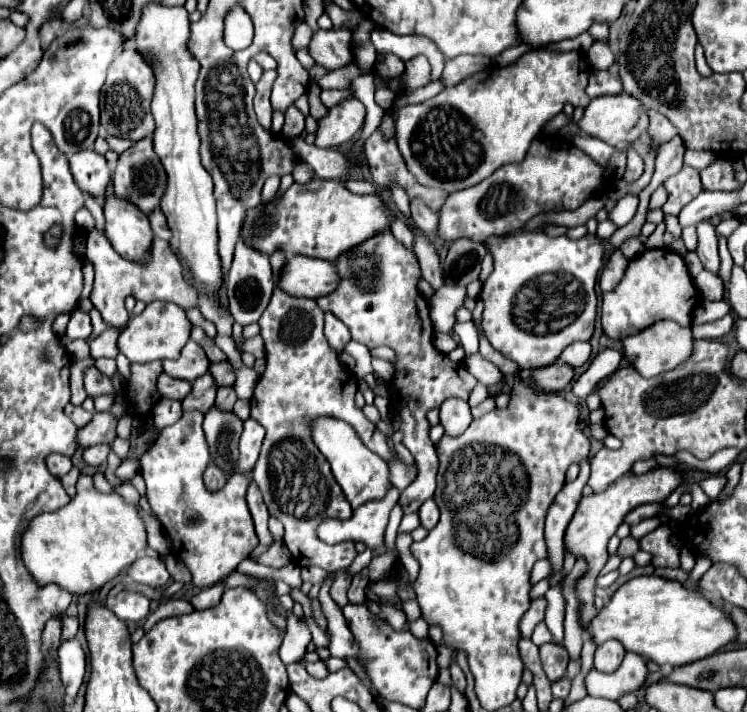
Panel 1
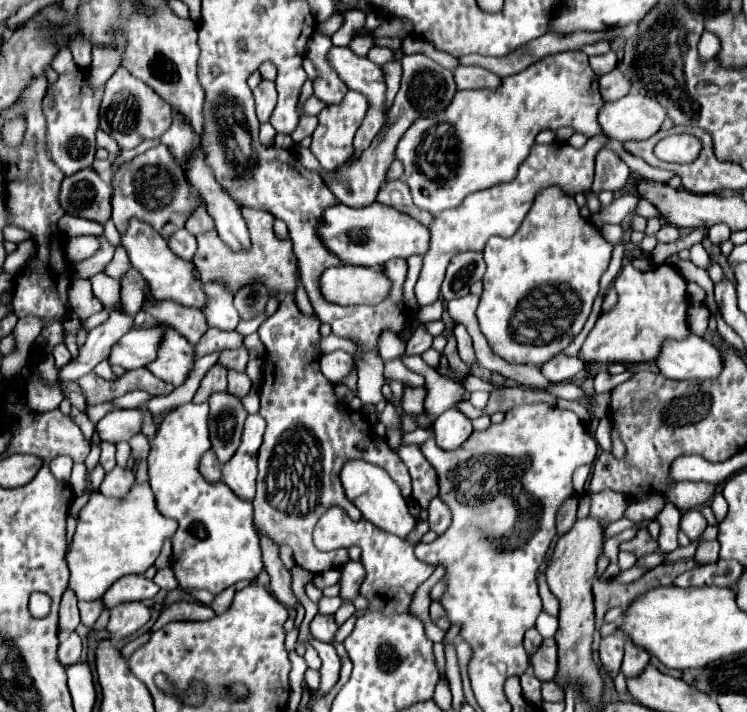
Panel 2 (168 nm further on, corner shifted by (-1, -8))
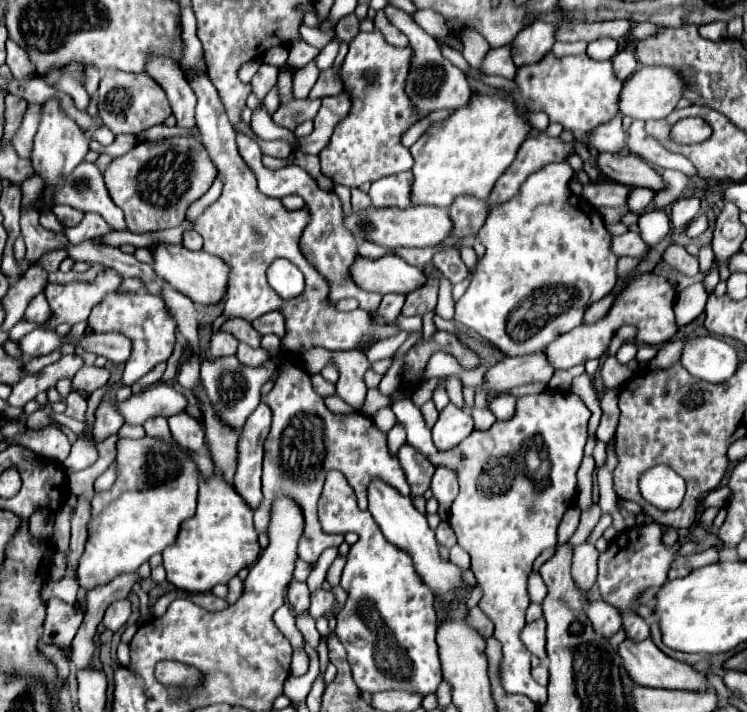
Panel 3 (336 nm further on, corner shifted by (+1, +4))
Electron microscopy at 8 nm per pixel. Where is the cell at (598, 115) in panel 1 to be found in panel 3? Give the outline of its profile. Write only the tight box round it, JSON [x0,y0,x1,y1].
[618,66,682,122]

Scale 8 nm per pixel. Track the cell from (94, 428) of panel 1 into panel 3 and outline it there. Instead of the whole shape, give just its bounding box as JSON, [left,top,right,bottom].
[118,382,186,426]

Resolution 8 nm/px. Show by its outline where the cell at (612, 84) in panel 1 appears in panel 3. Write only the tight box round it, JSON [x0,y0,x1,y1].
[612,52,638,82]

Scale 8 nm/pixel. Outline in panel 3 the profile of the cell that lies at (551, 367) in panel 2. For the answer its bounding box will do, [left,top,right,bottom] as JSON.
[484,352,554,392]

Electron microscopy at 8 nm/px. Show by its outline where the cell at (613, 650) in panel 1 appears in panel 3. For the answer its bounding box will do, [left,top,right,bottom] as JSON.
[586,600,622,638]

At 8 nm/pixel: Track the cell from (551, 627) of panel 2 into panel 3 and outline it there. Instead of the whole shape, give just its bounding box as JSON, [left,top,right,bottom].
[528,574,546,604]

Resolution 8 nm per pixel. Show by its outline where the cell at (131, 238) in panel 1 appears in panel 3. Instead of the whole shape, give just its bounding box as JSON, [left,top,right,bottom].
[150,242,228,306]

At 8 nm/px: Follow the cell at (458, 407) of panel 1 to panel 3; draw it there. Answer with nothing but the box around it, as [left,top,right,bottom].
[432,402,474,450]

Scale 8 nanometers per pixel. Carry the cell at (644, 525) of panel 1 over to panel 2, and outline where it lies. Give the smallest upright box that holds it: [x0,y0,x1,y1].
[680,510,708,540]

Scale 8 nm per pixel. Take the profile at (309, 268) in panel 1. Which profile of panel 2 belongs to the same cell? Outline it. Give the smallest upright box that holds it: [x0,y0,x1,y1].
[320,266,390,306]

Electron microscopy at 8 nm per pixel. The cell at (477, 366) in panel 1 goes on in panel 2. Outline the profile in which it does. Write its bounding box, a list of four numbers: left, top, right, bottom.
[454,324,478,368]

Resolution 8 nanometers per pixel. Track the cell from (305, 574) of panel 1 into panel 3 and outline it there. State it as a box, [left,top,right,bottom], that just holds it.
[318,470,442,696]

